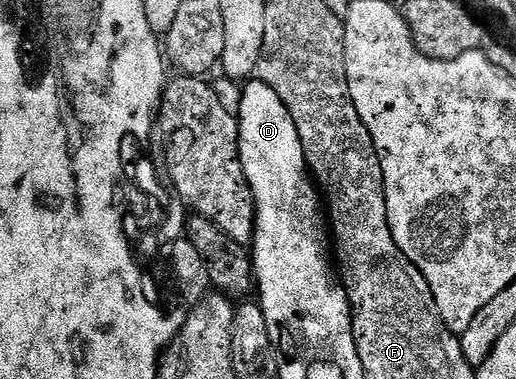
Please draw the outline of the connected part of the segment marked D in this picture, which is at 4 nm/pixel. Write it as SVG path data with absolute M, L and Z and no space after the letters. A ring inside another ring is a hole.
M249 80L244 86L249 89L249 94L240 91L239 98L244 100L245 110L238 106L235 110L235 150L245 150L241 174L249 170L247 178L253 178L251 186L257 186L257 196L253 202L261 202L261 234L254 230L251 241L251 270L261 270L261 282L257 286L265 286L265 294L273 290L273 298L277 298L277 286L281 286L281 290L289 290L289 294L281 294L281 298L293 298L293 302L289 302L289 310L305 310L309 318L317 318L317 326L321 326L321 330L329 330L329 334L339 334L343 340L352 339L353 316L349 308L349 297L335 283L330 261L328 264L322 255L323 224L322 221L320 224L316 212L313 211L319 206L319 191L307 173L299 132L287 112L285 101L265 81ZM243 118L245 126L238 123Z

